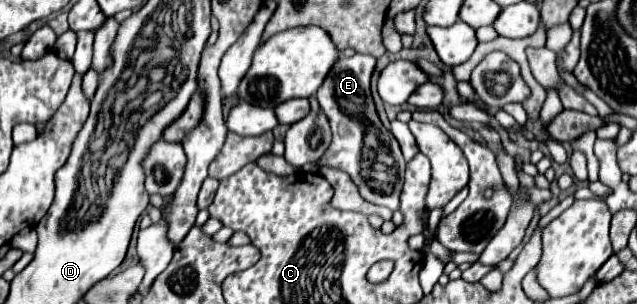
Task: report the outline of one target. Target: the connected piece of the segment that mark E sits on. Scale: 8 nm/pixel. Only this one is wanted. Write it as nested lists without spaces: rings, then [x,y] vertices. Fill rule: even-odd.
[[[354,55],[354,57],[340,57],[336,61],[336,65],[332,67],[332,71],[328,73],[324,85],[318,89],[318,103],[322,107],[322,113],[328,117],[330,127],[332,127],[332,143],[326,149],[326,153],[320,157],[318,161],[318,171],[324,167],[334,167],[340,171],[346,171],[352,181],[358,185],[362,197],[374,205],[384,205],[392,211],[398,209],[398,197],[402,191],[402,181],[404,181],[404,159],[402,159],[402,151],[398,141],[394,139],[394,135],[386,129],[386,143],[382,143],[384,137],[378,139],[378,149],[388,147],[386,155],[380,155],[378,149],[374,149],[372,155],[372,143],[368,143],[368,135],[370,133],[382,133],[384,125],[378,119],[374,101],[372,101],[372,93],[370,93],[370,77],[374,71],[376,59],[370,55]],[[354,109],[354,115],[352,115]],[[380,157],[390,157],[392,161],[388,163],[380,163]],[[378,167],[386,167],[386,169],[378,169]]]

